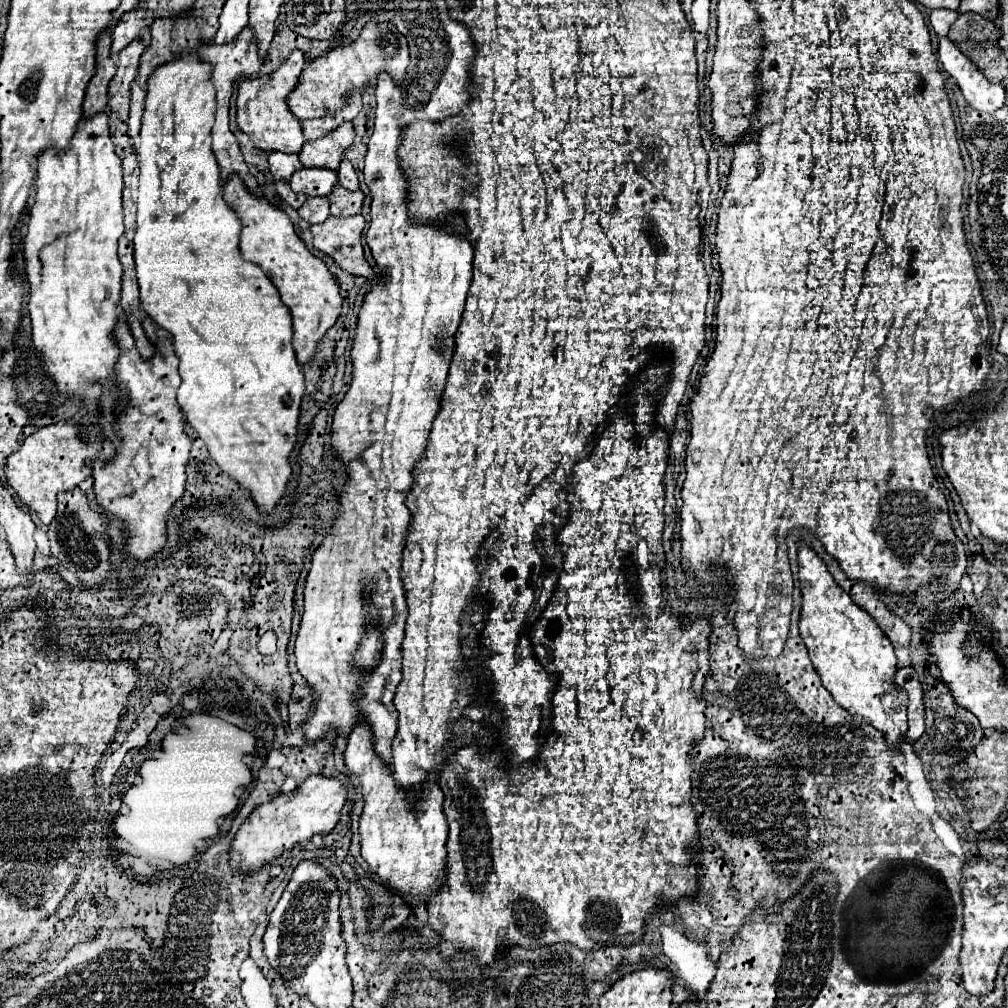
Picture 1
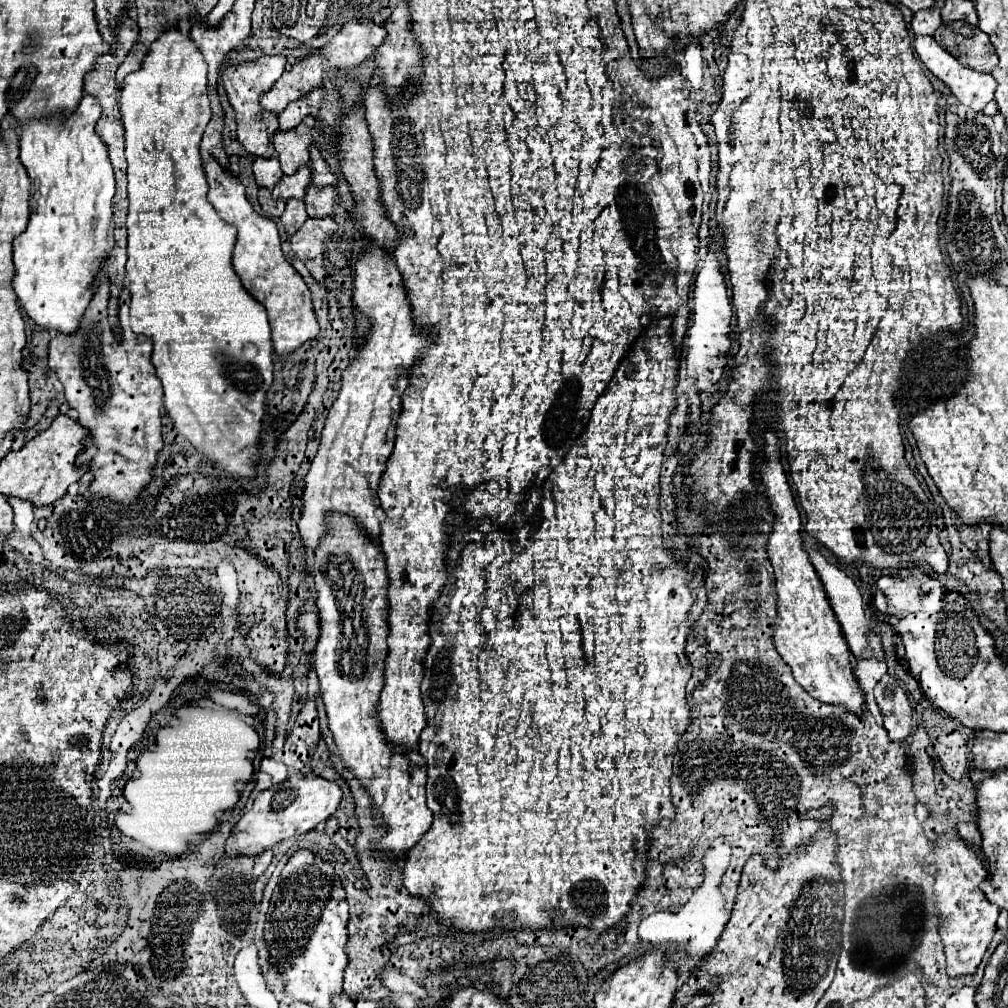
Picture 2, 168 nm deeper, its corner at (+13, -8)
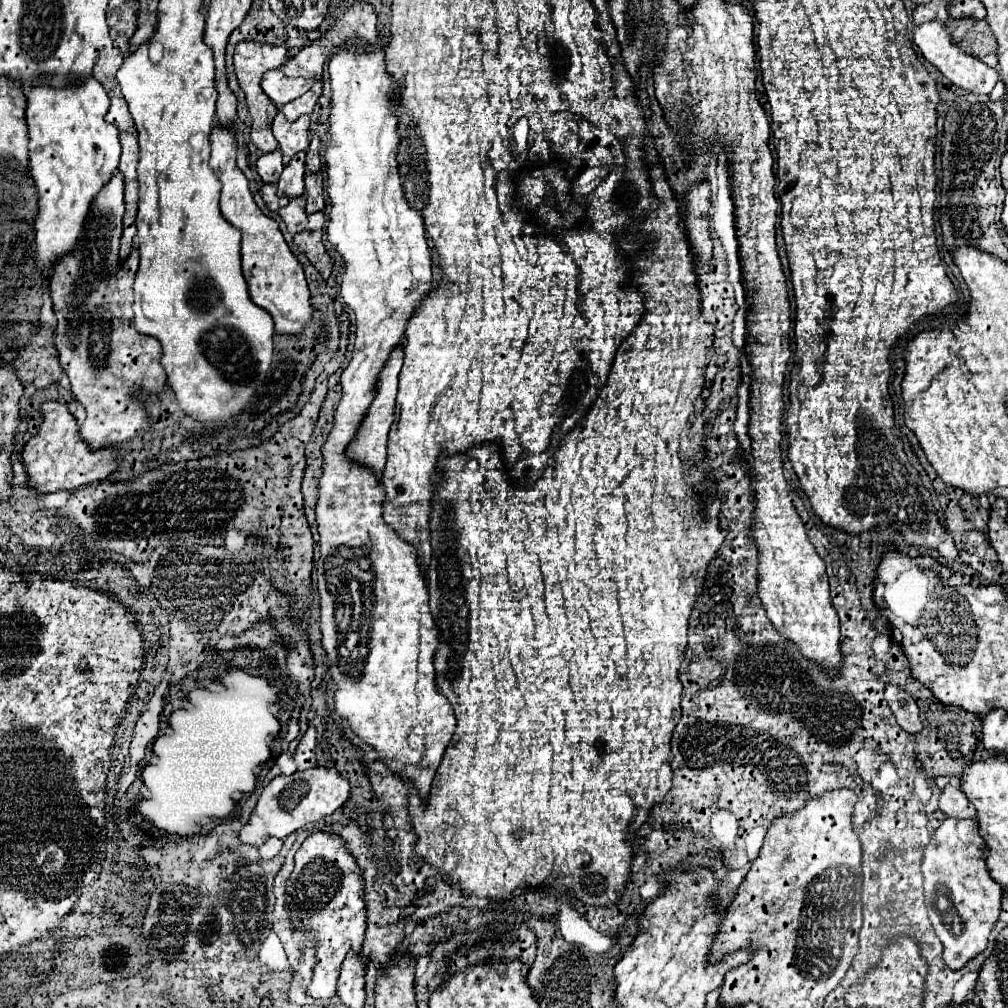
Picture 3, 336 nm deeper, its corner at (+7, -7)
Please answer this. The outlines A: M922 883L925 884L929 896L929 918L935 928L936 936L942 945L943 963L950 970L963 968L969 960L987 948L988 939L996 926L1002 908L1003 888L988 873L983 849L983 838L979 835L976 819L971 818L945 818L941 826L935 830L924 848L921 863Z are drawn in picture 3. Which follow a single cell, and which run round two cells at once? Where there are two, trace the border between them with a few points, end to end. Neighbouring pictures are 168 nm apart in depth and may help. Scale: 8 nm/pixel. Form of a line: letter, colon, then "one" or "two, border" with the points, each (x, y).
A: one

